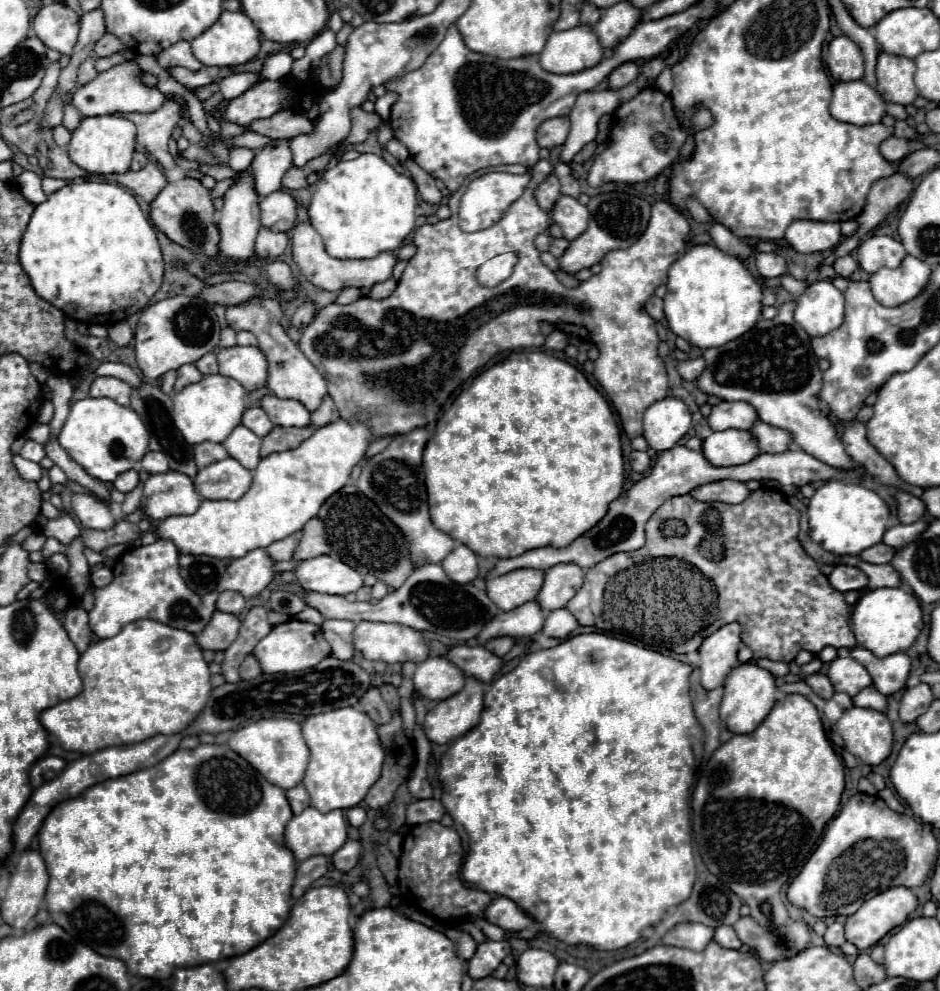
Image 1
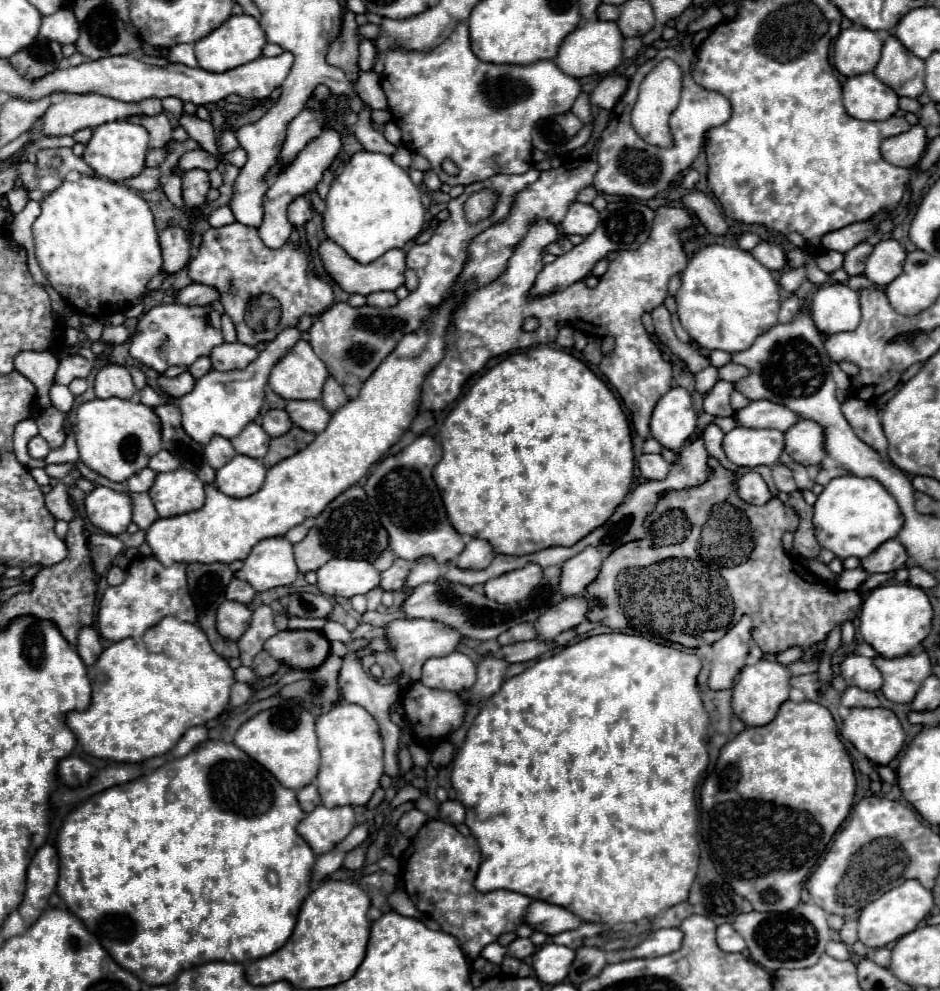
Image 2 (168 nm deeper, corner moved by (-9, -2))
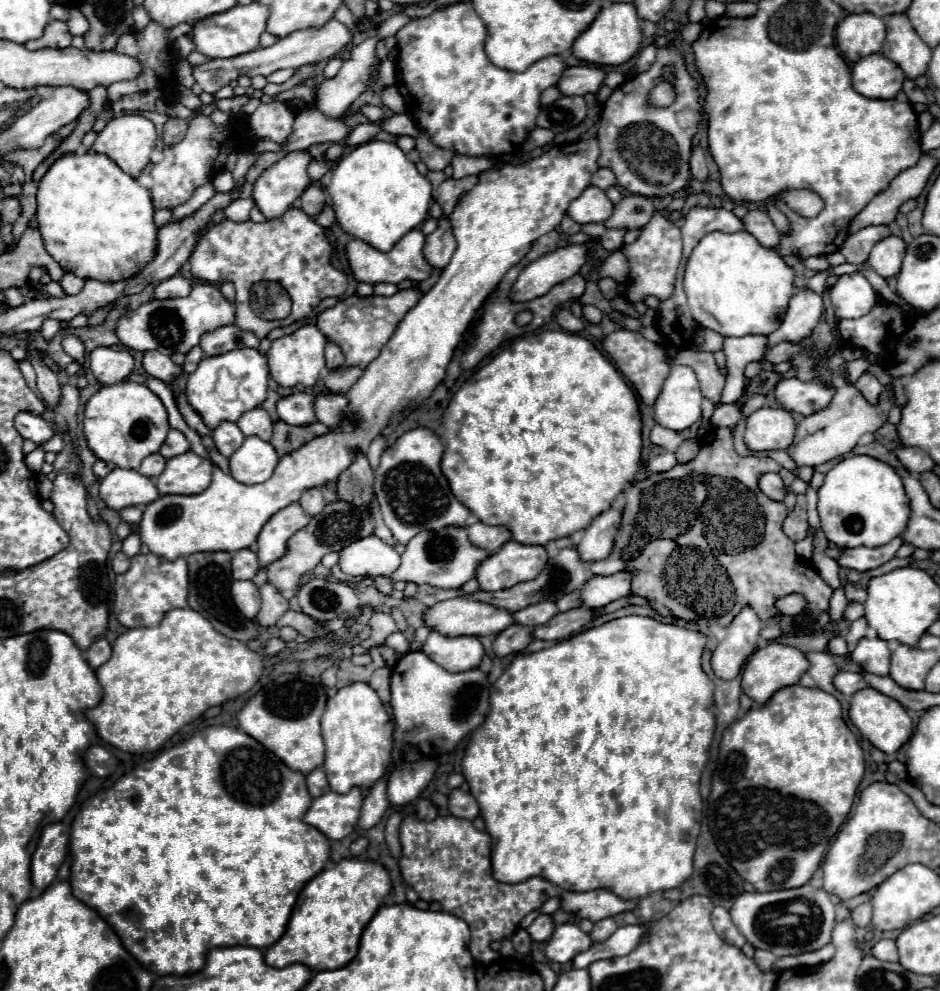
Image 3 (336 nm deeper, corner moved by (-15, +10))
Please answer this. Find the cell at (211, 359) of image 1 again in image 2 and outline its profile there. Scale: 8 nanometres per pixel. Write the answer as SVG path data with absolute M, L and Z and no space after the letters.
M202 356L202 358L198 358L190 368L188 368L188 372L198 380L198 378L202 378L206 372L210 372L212 370L212 366L210 366L210 358L206 358L206 356Z

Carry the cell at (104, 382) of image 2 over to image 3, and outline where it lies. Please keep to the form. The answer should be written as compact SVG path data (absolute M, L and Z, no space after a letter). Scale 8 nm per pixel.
M96 348L90 352L90 370L102 384L116 384L134 372L134 358L126 350Z

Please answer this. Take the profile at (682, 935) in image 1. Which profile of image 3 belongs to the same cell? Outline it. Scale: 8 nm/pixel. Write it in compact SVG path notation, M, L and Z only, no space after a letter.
M620 926L606 942L590 946L586 952L578 954L572 962L576 968L588 968L596 960L604 958L616 958L616 956L626 956L634 948L640 946L640 942L648 936L646 926Z

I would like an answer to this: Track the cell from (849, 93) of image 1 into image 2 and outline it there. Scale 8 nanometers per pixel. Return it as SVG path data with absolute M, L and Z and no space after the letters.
M866 72L846 80L844 108L858 120L886 120L898 110L898 96L872 72Z

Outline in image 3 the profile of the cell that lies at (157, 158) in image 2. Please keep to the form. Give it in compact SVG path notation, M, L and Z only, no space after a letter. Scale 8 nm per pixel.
M170 118L166 124L164 124L164 134L162 134L162 140L164 140L164 146L172 146L172 144L178 144L184 134L188 130L188 122L182 120L182 118Z

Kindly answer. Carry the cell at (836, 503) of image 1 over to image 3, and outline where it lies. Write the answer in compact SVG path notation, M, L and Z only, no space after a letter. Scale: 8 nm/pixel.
M852 456L840 460L818 490L818 514L824 534L840 548L882 546L906 530L910 518L908 496L896 470L870 456Z

